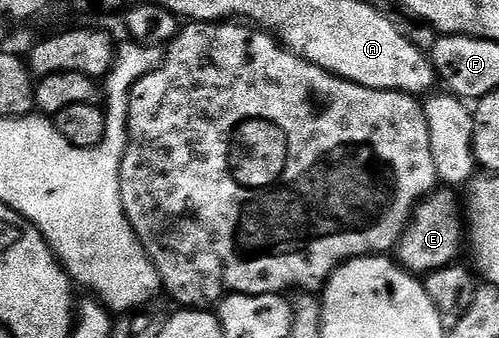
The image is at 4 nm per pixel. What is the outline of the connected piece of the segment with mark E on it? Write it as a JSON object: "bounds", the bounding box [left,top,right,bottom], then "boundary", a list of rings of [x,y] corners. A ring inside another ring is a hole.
{"bounds":[398,189,466,277],"boundary":[[[437,189],[416,204],[412,222],[404,230],[398,244],[398,262],[406,271],[423,277],[429,271],[437,271],[457,262],[456,254],[466,243],[466,215],[462,210],[462,199],[455,190]]]}

